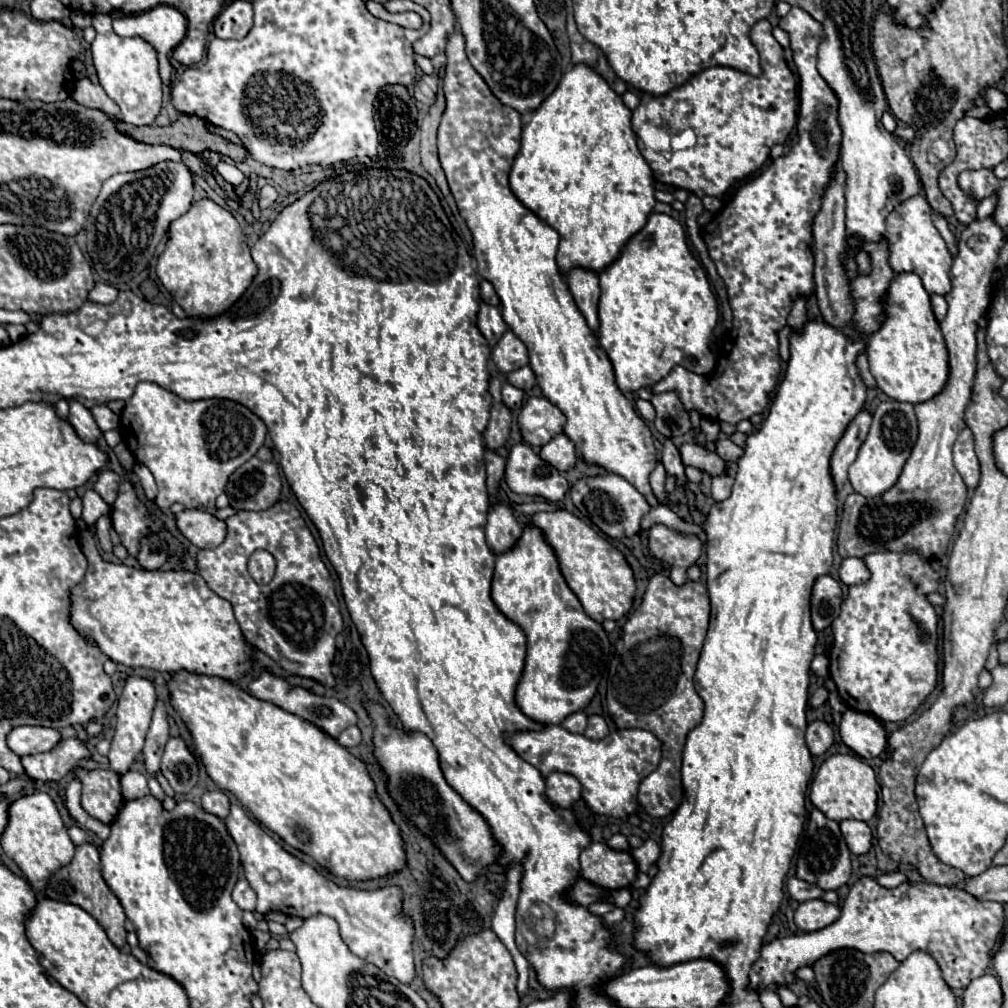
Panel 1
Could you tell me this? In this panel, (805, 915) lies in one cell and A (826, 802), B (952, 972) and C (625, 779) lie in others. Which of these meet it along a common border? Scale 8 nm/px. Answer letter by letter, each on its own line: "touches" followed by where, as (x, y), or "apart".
A: apart
B: touches (825, 925)
C: apart

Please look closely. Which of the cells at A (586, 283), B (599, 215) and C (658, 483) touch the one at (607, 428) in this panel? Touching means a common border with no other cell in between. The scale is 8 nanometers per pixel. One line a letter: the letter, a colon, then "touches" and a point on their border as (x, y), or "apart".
A: touches (578, 308)
B: touches (530, 209)
C: touches (650, 484)

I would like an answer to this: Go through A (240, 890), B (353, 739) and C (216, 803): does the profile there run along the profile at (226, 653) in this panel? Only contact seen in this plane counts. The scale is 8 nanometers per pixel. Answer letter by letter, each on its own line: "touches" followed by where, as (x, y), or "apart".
A: apart
B: apart
C: apart

